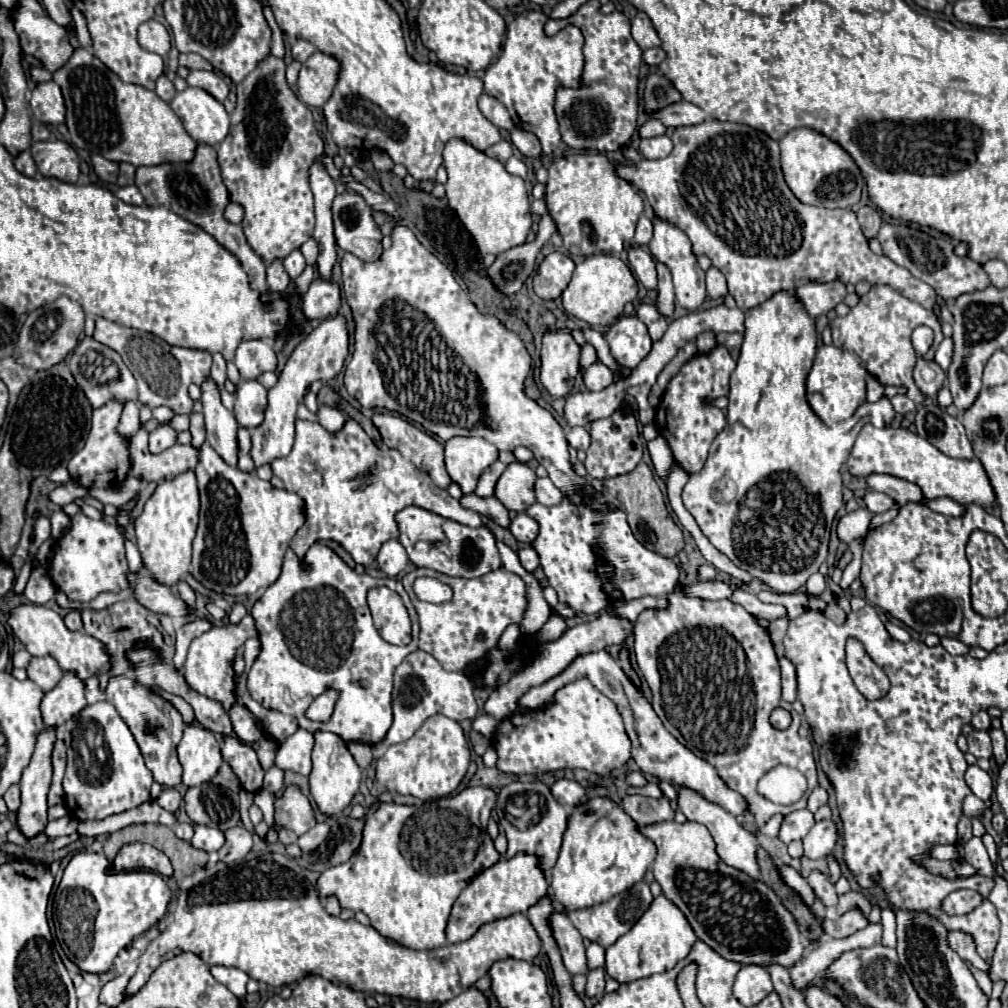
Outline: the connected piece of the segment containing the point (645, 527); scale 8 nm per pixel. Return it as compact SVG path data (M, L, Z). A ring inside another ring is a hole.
M640 461L638 467L626 475L618 475L614 479L604 481L606 491L616 497L620 501L620 505L626 511L626 519L628 525L634 533L634 537L650 551L660 553L664 557L674 557L676 553L680 553L684 549L684 537L682 537L682 529L672 521L672 517L666 511L666 503L664 503L664 495L654 479L652 469Z

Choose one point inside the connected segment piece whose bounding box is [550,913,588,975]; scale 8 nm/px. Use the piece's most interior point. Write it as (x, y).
(569, 940)

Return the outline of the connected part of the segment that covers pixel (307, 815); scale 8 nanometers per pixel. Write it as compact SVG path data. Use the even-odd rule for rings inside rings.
M288 785L282 797L274 799L274 821L280 827L292 829L296 835L306 833L316 825L316 813L308 797L302 797L296 785Z

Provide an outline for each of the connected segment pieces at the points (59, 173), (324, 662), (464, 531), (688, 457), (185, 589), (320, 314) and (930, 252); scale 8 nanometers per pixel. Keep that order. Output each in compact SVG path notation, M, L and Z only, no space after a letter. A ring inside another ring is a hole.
M40 141L30 147L38 171L66 183L76 183L80 175L78 155L66 141Z
M314 543L304 559L288 549L278 581L254 603L252 617L262 643L260 655L248 673L248 691L254 701L266 709L296 717L300 727L310 733L326 729L344 741L368 745L382 741L392 721L390 693L394 669L408 653L418 649L418 615L398 579L358 575L330 547L320 543ZM378 585L388 585L404 597L412 621L412 641L404 647L386 643L374 629L366 593ZM326 689L336 689L340 695L334 713L324 723L310 721L306 709Z
M406 507L396 515L400 527L400 543L416 567L430 567L452 577L482 577L492 569L502 567L494 533L482 527L468 527L458 521L440 517L422 507Z
M716 345L710 353L698 353L686 365L682 365L682 369L670 379L668 389L662 395L654 425L658 433L668 441L674 461L686 473L698 473L704 467L710 443L726 427L724 413L716 407L706 407L702 399L728 395L728 379L734 369L736 361L730 357L728 349L724 345Z
M180 579L176 587L178 587L178 593L180 593L180 597L182 597L182 599L184 599L184 601L186 601L186 603L188 603L192 609L194 609L194 607L196 607L196 595L194 595L192 587L190 587L190 585L188 585L184 579Z
M316 277L304 295L304 303L302 303L304 315L308 319L330 317L332 313L336 313L336 309L340 309L340 301L342 301L340 295L342 295L340 285L334 279Z
M890 223L882 225L878 241L882 243L886 257L890 257L896 265L906 267L916 279L928 283L942 299L956 299L964 293L982 291L990 285L990 279L980 263L972 261L970 257L958 257L968 254L969 247L966 242L960 242L954 249L954 245L942 245L928 233L916 231L906 225L890 225ZM954 251L957 255L954 255Z

